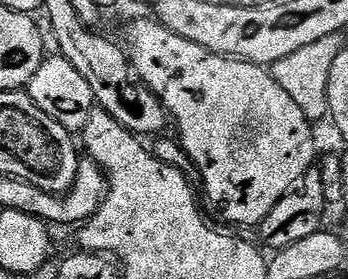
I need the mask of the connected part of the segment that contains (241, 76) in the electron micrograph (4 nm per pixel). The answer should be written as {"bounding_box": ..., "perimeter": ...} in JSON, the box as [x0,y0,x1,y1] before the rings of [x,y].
{"bounding_box":[130,18,315,224],"perimeter":[[[157,18],[149,19],[138,20],[130,28],[130,63],[140,74],[143,84],[162,99],[173,127],[174,124],[178,127],[182,148],[198,167],[206,196],[218,207],[219,214],[230,224],[261,224],[272,206],[290,193],[305,172],[315,167],[312,121],[300,106],[296,106],[296,102],[292,102],[292,97],[280,87],[280,82],[276,82],[273,71],[261,64],[212,54],[204,50],[204,46],[180,38],[180,34],[165,28]]]}

